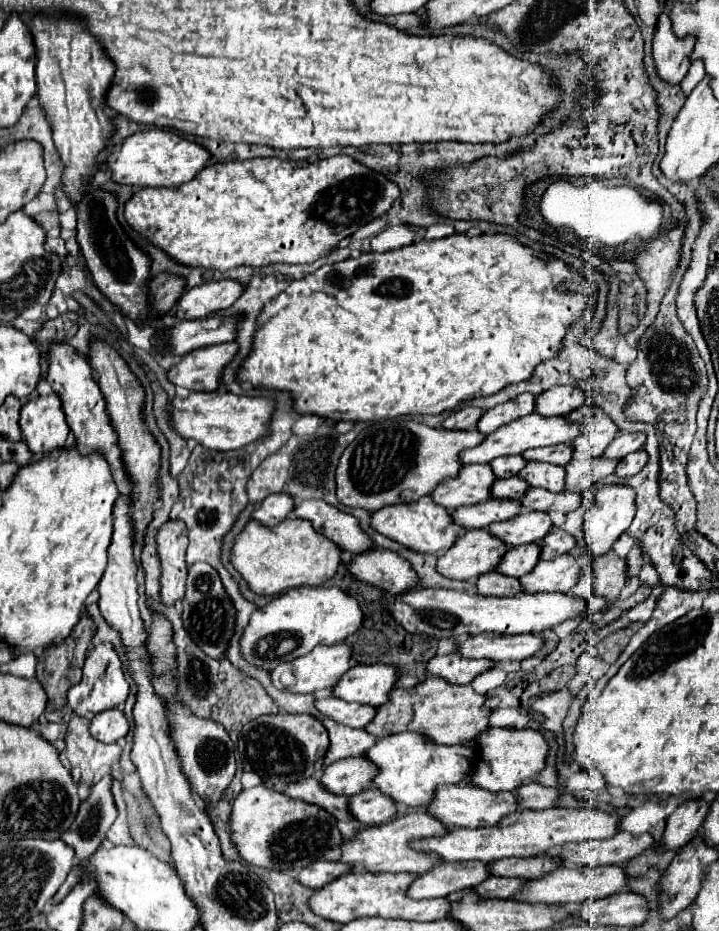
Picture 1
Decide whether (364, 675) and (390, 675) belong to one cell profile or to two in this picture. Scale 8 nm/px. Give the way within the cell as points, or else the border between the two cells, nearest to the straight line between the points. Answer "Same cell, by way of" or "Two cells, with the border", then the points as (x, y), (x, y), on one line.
Same cell, by way of (377, 675)

